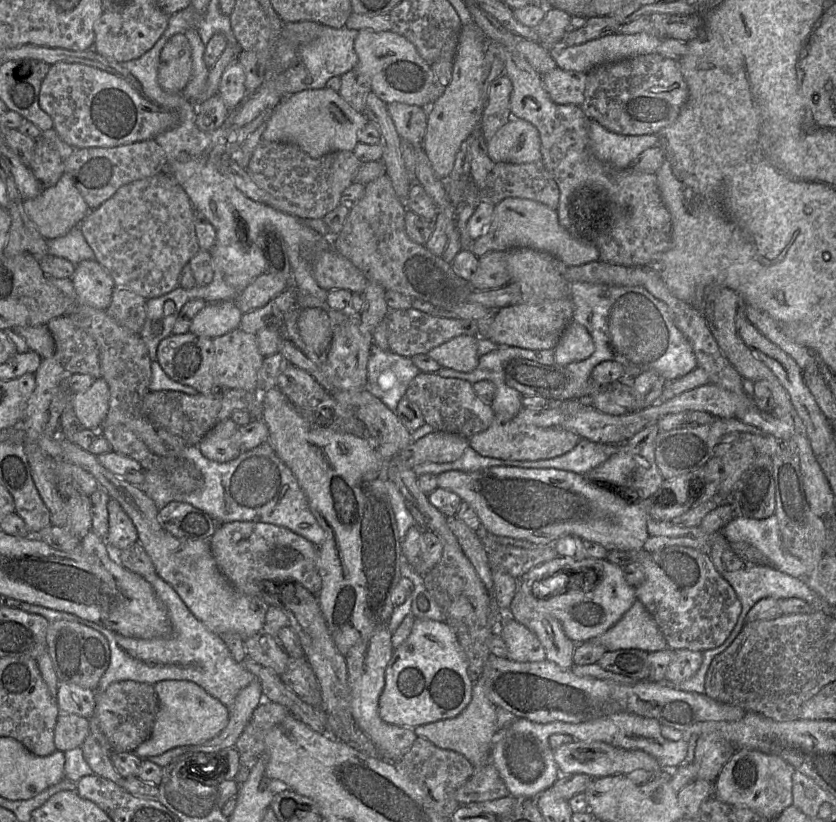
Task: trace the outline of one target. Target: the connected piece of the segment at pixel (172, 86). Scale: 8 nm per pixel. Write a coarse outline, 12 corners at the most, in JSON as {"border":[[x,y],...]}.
{"border":[[174,34],[160,53],[158,83],[180,93],[191,73],[186,35]]}

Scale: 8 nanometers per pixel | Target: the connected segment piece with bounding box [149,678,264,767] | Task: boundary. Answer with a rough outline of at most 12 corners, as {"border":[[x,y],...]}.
{"border":[[257,678],[229,707],[229,722],[202,744],[173,748],[149,761],[168,766],[187,753],[235,747],[254,710],[264,699]]}

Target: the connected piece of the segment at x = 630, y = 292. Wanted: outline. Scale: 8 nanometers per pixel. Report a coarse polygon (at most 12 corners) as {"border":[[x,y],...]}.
{"border":[[572,283],[572,321],[604,361],[666,381],[698,365],[667,306],[643,286]]}

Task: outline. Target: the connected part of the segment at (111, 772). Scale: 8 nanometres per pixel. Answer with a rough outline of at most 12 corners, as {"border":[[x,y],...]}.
{"border":[[89,733],[81,746],[93,774],[123,787],[112,752]]}

